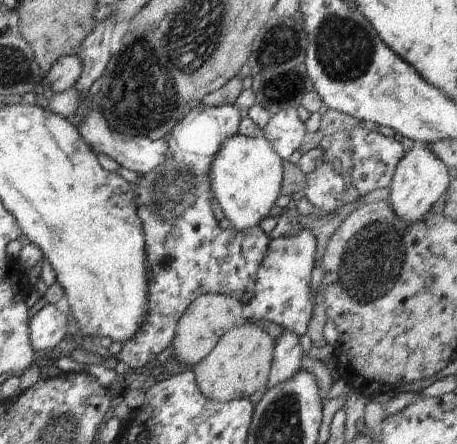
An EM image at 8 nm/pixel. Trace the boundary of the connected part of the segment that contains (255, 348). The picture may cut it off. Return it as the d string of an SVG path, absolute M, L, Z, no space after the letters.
M255 323L225 332L217 345L197 365L192 367L198 390L216 402L230 402L251 397L255 391L267 387L276 340Z

